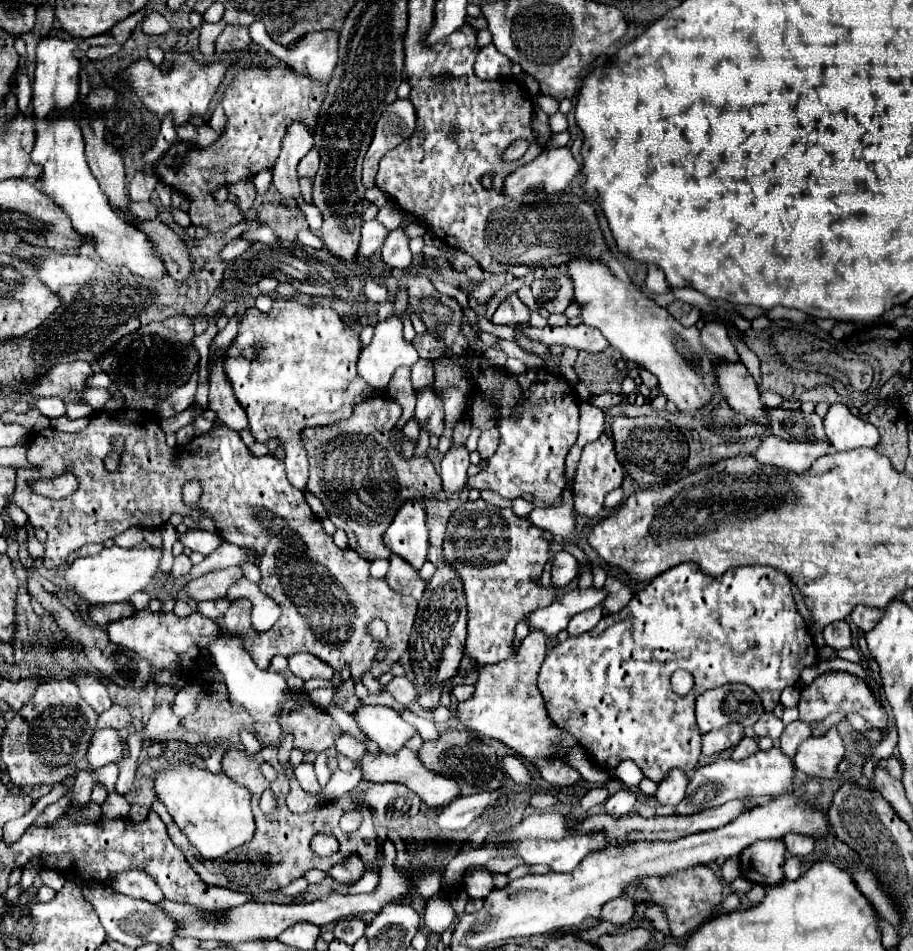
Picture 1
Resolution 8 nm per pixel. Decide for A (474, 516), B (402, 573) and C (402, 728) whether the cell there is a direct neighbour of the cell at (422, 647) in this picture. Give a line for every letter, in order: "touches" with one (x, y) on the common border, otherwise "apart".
A: touches (464, 598)
B: touches (423, 592)
C: apart

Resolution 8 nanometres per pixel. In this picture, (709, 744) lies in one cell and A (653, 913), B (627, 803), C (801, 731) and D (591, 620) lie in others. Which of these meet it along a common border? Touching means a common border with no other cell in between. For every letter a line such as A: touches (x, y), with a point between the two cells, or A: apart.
A: apart
B: apart
C: apart
D: apart

